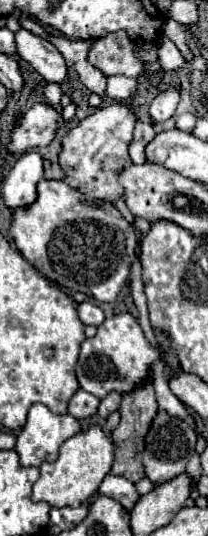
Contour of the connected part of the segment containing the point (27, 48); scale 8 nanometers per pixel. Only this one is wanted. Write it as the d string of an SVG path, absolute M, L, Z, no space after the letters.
M20 29L16 33L16 45L18 45L18 55L24 61L28 61L46 81L58 85L70 81L64 57L50 41L36 37L26 29Z

